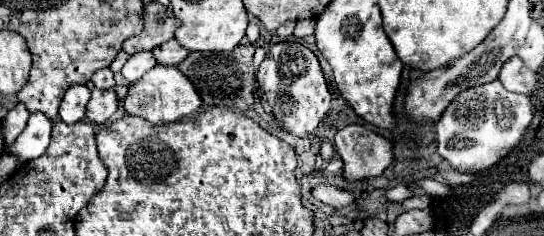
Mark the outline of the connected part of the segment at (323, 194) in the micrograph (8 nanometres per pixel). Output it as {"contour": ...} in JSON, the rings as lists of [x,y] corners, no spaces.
{"contour":[[[319,185],[319,187],[315,187],[313,189],[313,197],[317,201],[323,201],[323,203],[331,205],[331,207],[343,207],[343,205],[349,205],[349,203],[355,201],[353,193],[349,193],[345,189],[337,189],[333,185]]]}

